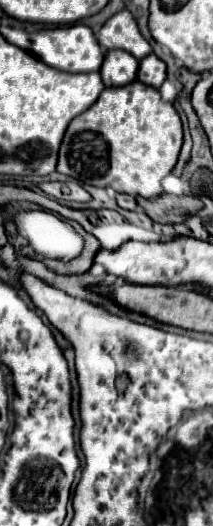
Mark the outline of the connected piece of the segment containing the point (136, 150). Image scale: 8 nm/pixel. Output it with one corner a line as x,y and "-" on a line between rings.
130,82
118,88
104,88
94,106
90,106
84,114
78,114
66,128
66,134
60,144
58,152
58,166
60,174
72,176
82,184
90,186
110,186
116,192
124,192
130,196
154,198
162,194
160,180
168,176
178,160
178,152
182,146
182,122
178,112
170,102
164,102
160,92
152,86
142,82

